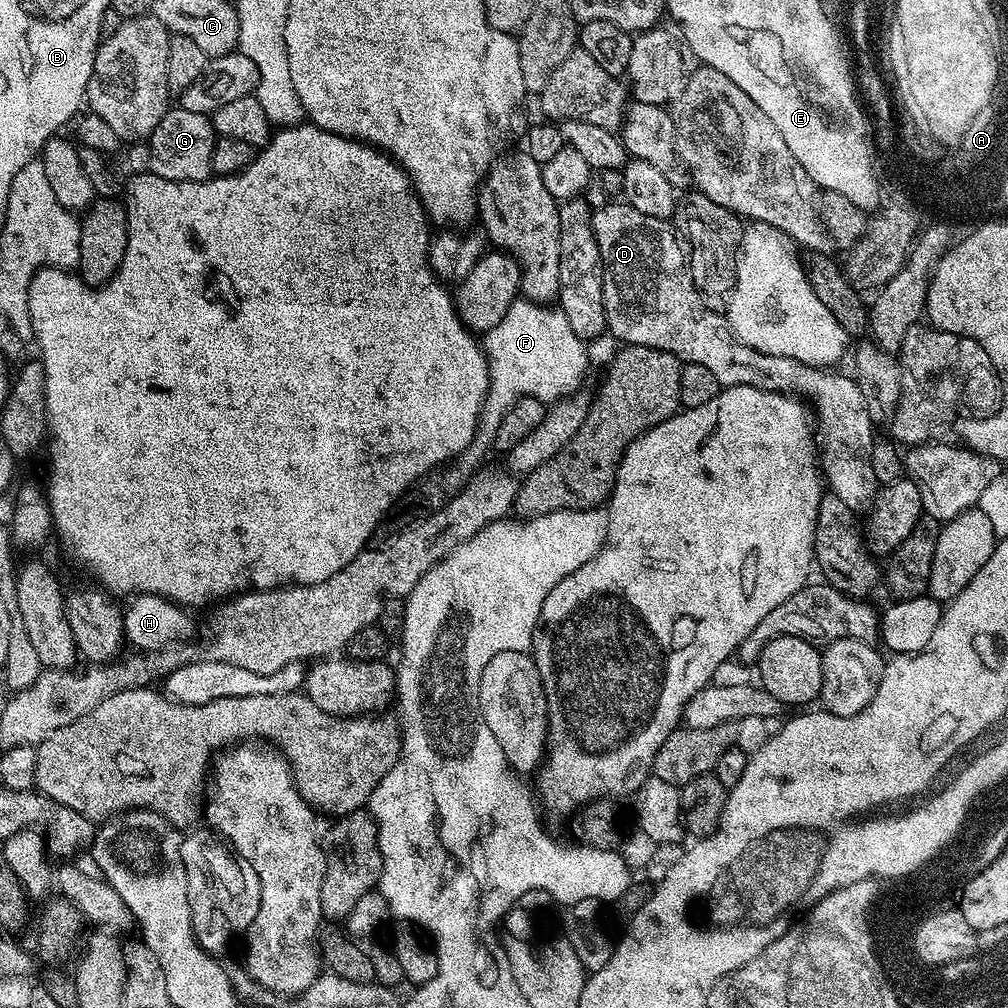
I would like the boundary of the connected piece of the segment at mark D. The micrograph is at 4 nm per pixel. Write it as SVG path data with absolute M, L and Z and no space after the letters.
M608 202L605 208L597 207L593 211L592 229L604 271L602 302L606 310L607 335L621 340L619 343L624 346L650 346L654 350L666 350L674 354L684 364L706 366L706 370L710 370L710 374L718 378L721 386L754 386L763 392L783 392L803 398L814 413L814 435L818 441L818 459L827 491L838 494L838 498L846 502L846 506L857 510L867 509L876 499L878 491L874 466L870 463L874 425L867 414L866 401L853 377L848 374L839 376L836 370L815 368L794 358L767 356L740 343L732 335L727 319L717 309L706 307L697 294L692 274L688 271L685 245L668 220L650 218L627 202Z

